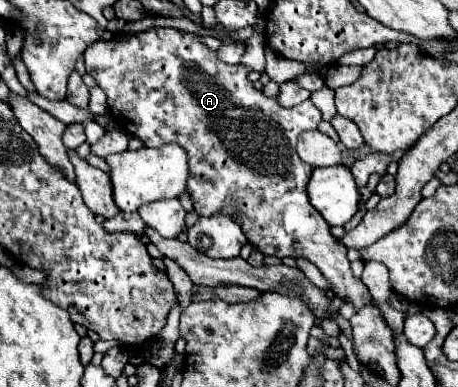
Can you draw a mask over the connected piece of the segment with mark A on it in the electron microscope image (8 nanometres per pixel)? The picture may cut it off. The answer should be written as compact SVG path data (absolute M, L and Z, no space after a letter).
M153 27L149 31L143 31L143 33L137 33L137 35L129 35L129 37L123 37L123 39L111 39L111 41L97 41L97 43L91 43L85 53L85 65L87 65L87 71L93 75L93 79L97 81L97 85L105 91L107 95L107 107L109 107L109 115L111 119L119 125L121 131L129 133L129 135L135 135L139 137L147 147L161 147L163 143L179 143L181 147L185 147L185 151L189 153L189 167L193 171L193 175L189 177L189 195L193 199L193 205L195 205L195 211L203 217L211 217L215 213L219 213L221 209L225 207L235 207L239 213L237 213L237 223L241 225L243 233L247 235L249 243L257 245L259 249L263 249L265 255L275 255L279 259L283 257L305 257L309 259L313 265L319 267L319 271L331 281L333 285L333 291L335 295L343 297L345 301L351 301L355 305L355 309L359 311L361 307L365 307L365 303L371 303L371 295L367 291L367 287L353 277L351 273L351 267L349 267L349 259L345 257L345 247L339 245L339 239L331 235L331 227L329 223L321 217L321 213L309 203L309 197L307 197L307 183L311 179L311 171L313 167L307 165L299 155L297 155L297 139L303 131L311 131L311 129L317 129L317 125L321 123L321 111L311 103L311 101L303 101L295 107L283 107L277 103L277 97L267 97L263 91L255 89L255 85L251 83L249 79L249 73L251 69L247 65L229 65L225 61L219 61L217 59L217 53L213 49L209 49L195 33L187 33L187 31L179 31L179 29L171 29L171 27Z

